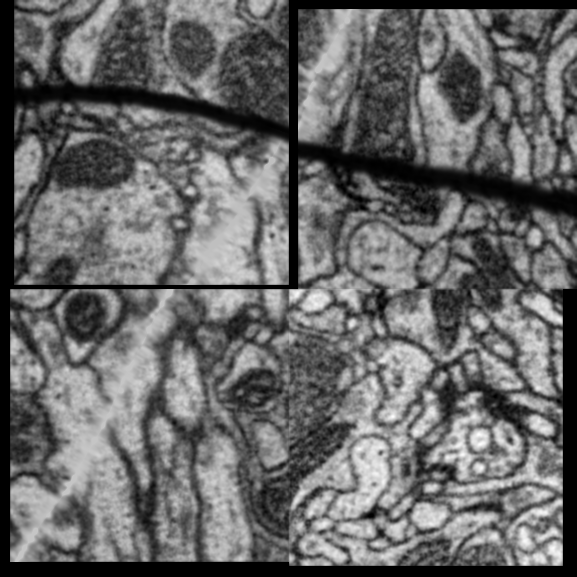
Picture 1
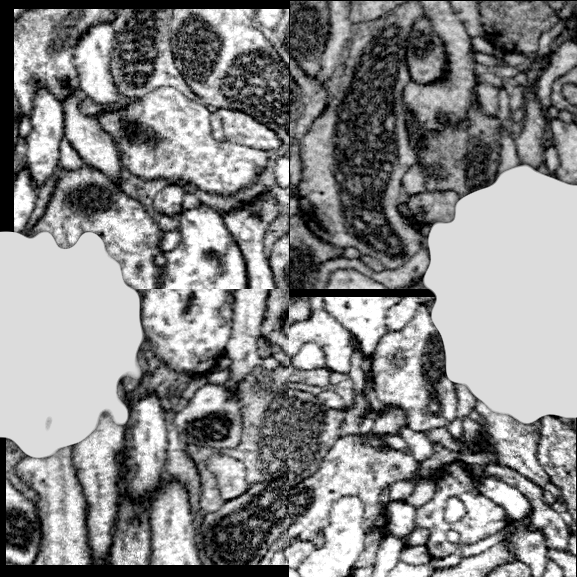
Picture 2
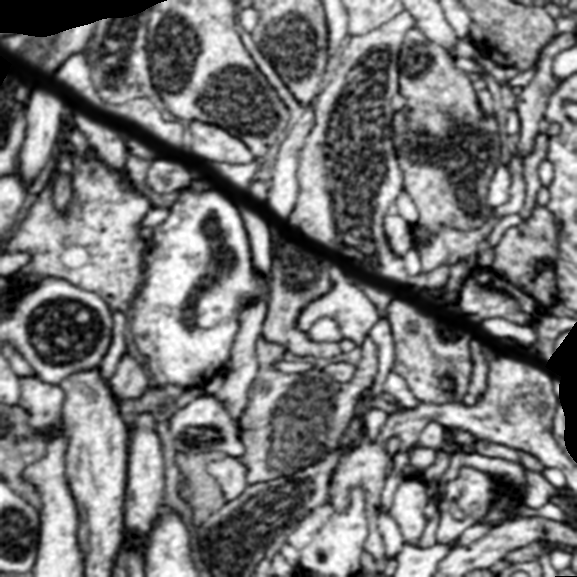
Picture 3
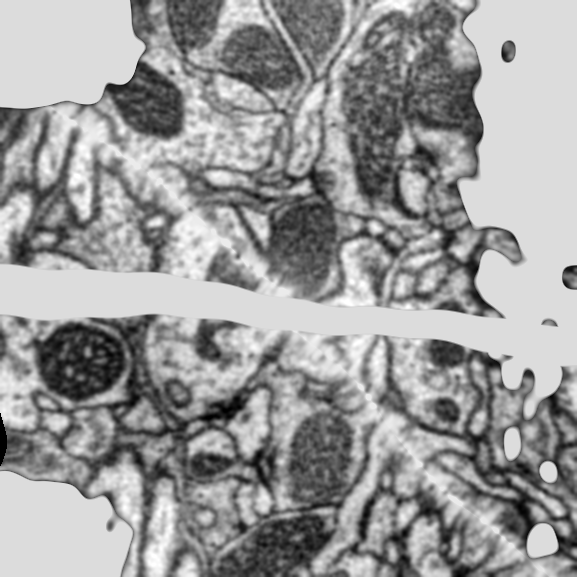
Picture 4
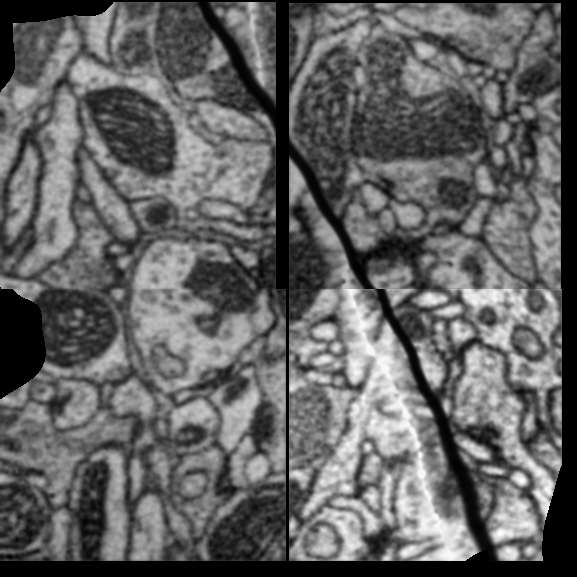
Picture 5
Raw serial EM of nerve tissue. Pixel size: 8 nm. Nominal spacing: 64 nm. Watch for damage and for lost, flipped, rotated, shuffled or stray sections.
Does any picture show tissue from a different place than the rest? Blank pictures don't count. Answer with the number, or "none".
none

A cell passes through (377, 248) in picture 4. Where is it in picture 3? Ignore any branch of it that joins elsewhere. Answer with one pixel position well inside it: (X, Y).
(357, 315)

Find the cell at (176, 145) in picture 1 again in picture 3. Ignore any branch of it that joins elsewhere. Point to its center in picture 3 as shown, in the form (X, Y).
(168, 175)

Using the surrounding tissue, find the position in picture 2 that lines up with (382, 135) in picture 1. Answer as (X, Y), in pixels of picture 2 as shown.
(368, 136)

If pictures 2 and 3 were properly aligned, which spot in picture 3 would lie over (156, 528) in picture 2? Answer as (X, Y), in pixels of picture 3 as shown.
(154, 533)

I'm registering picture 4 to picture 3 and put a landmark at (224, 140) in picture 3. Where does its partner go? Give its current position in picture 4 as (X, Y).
(246, 91)

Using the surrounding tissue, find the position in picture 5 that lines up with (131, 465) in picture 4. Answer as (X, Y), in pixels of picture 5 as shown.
(119, 437)

